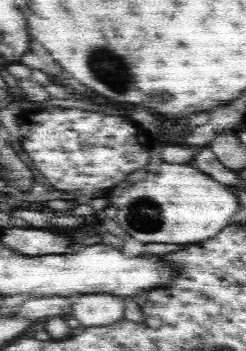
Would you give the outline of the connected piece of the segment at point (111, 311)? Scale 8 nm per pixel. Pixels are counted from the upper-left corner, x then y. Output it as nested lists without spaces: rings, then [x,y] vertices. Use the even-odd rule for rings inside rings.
[[[111,294],[78,295],[71,305],[71,316],[81,321],[85,328],[106,325],[124,318],[124,298]]]

